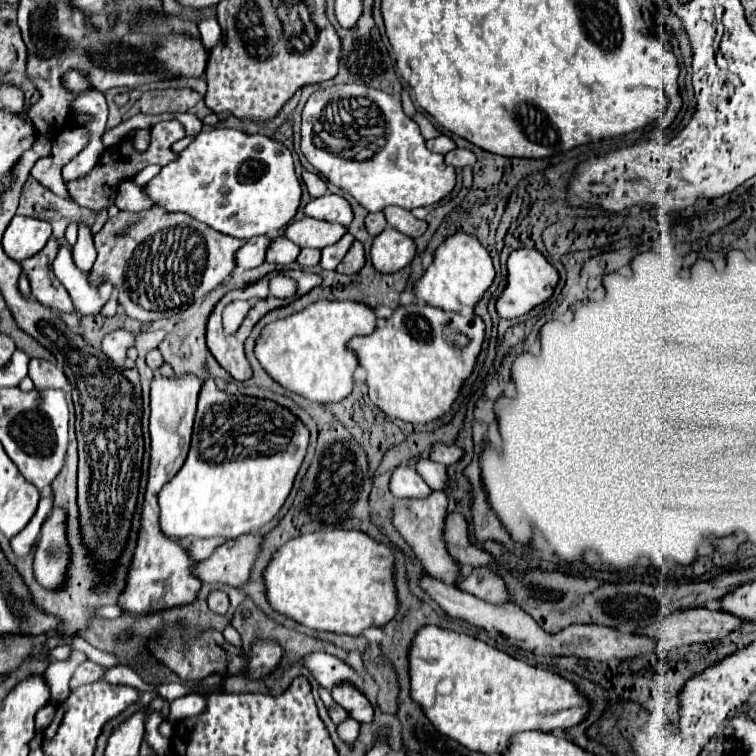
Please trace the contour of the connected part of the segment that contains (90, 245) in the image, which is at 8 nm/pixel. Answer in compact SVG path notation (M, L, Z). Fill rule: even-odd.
M82 225L78 231L78 243L72 249L74 261L82 271L90 271L94 261L96 261L96 249L94 249L94 239L92 233L88 233L88 229Z

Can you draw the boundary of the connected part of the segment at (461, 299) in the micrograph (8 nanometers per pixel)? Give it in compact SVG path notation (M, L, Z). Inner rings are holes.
M454 233L438 247L434 255L434 263L424 271L422 279L414 285L414 293L432 307L460 313L466 307L470 309L476 307L476 303L490 289L494 277L496 271L492 265L492 257L478 243L478 239L466 233Z

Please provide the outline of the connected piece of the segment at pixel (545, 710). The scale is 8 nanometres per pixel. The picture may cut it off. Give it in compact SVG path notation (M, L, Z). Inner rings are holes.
M428 625L418 631L410 649L410 665L412 665L412 699L422 705L426 717L432 725L446 737L458 741L460 745L480 751L486 755L502 755L510 747L510 737L520 731L566 731L582 723L590 713L590 701L580 695L578 687L560 677L554 671L540 669L510 657L488 643L474 639L464 633L440 629L436 625Z

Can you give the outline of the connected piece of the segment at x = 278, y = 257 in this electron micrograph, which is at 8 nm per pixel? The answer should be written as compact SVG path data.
M276 237L272 241L272 245L268 247L268 253L266 253L266 261L268 263L276 263L276 265L290 265L296 261L300 253L300 247L294 245L290 239L286 237Z

